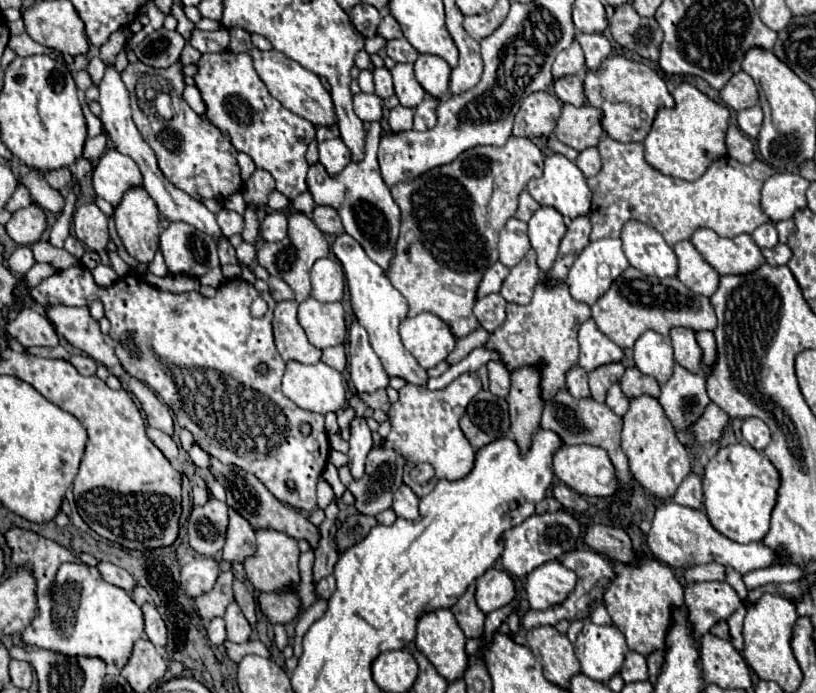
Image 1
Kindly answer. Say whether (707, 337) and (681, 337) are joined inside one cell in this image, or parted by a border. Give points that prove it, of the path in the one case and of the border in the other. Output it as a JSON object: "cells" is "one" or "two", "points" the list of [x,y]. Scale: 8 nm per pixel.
{"cells":"two","points":[[695,333],[697,342],[699,342],[701,348],[703,349],[703,360],[705,361],[707,370]]}

